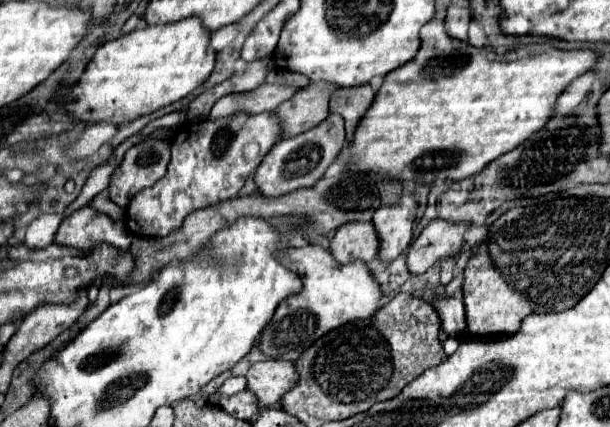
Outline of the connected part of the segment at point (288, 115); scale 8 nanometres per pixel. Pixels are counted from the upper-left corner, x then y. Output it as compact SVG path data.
M311 83L295 93L291 101L279 105L277 113L283 119L283 137L291 137L319 125L329 115L329 101L337 89L337 85L329 83Z

